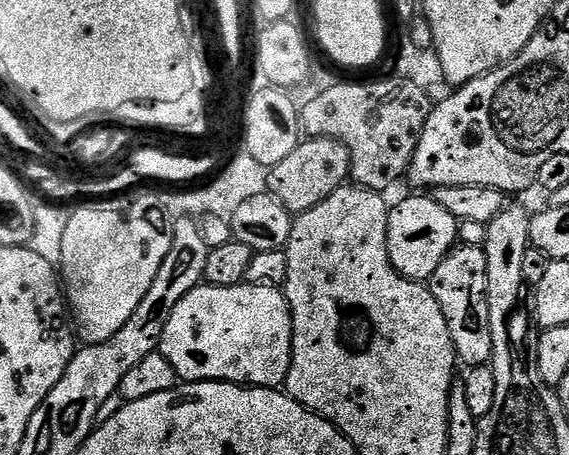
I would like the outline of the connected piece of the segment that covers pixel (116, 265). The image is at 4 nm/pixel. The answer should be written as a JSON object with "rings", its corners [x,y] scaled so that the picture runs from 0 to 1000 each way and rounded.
{"rings":[[[253,424],[234,437],[227,451],[202,459],[197,446],[148,446],[135,468],[128,466],[116,490],[116,516],[109,523],[109,569],[104,589],[109,593],[109,633],[116,646],[116,668],[130,699],[137,741],[148,758],[186,754],[214,719],[221,701],[243,684],[243,666],[257,657],[271,604],[292,569],[302,530],[299,486],[288,479],[288,451],[267,424]]]}

